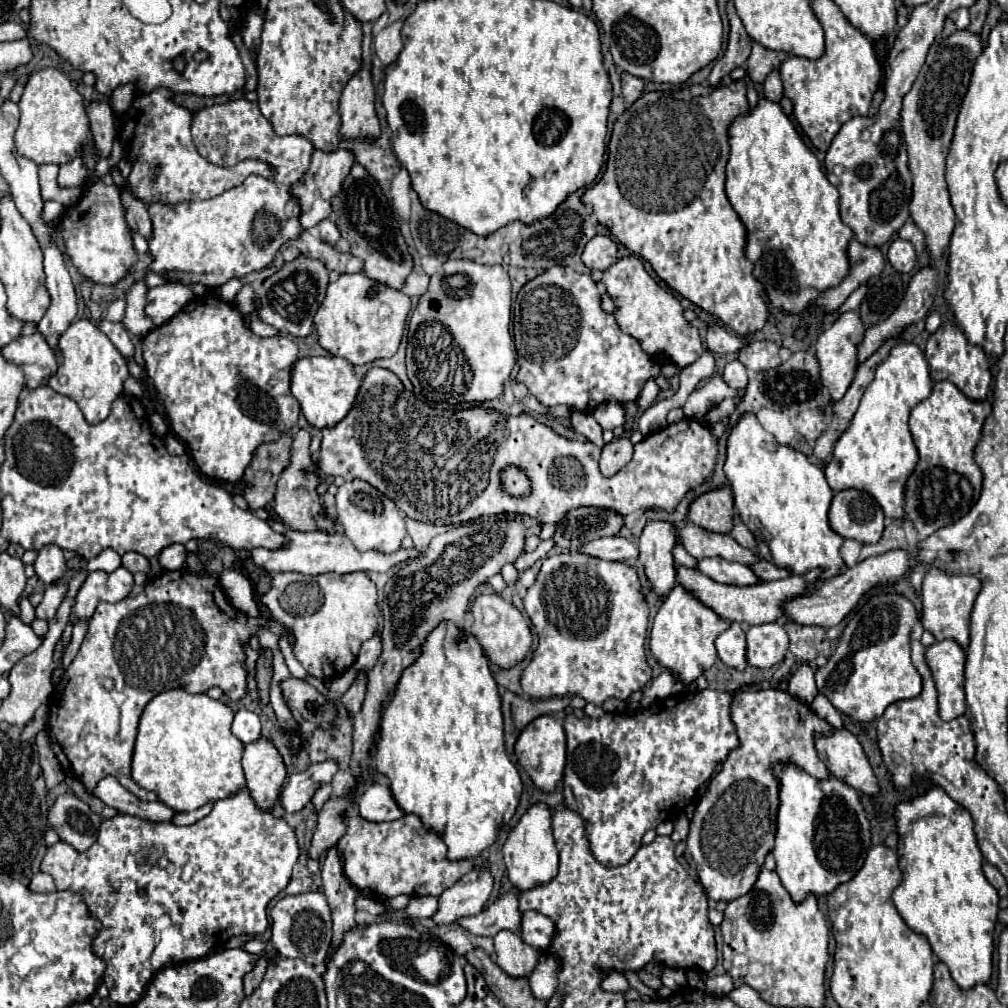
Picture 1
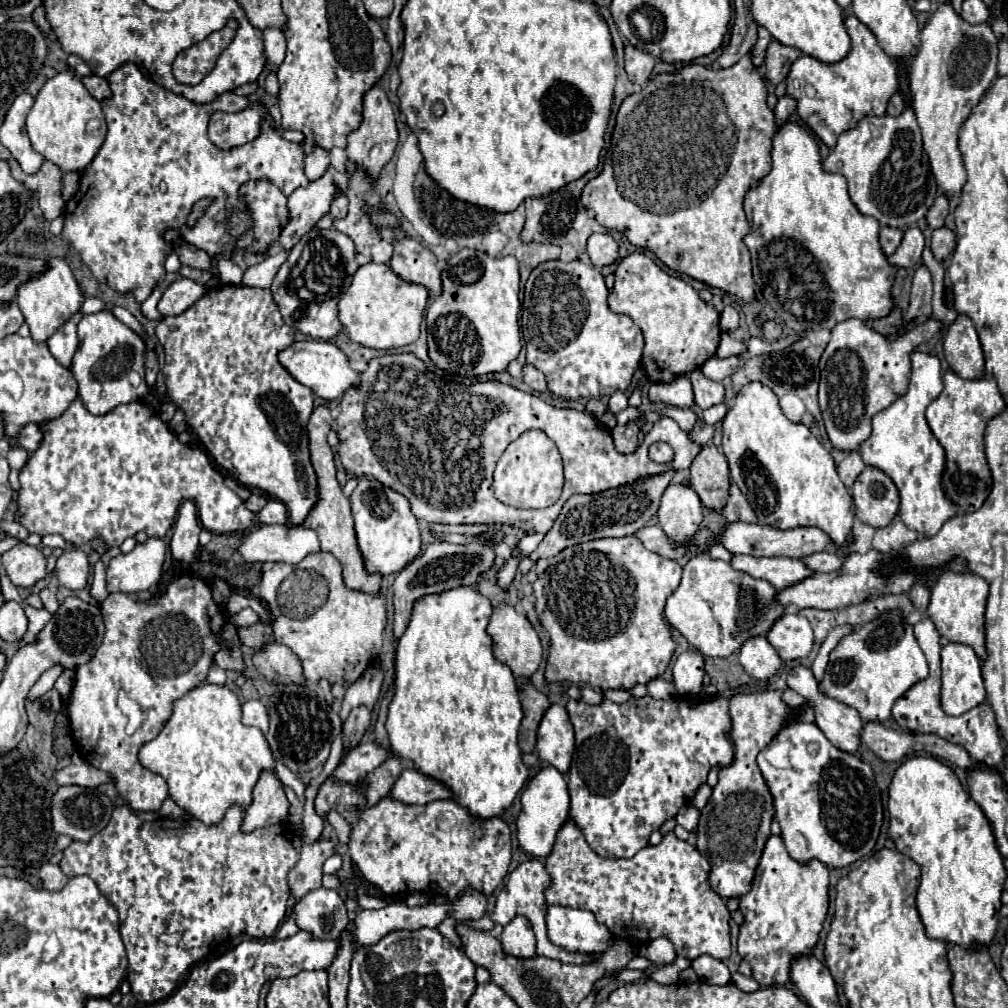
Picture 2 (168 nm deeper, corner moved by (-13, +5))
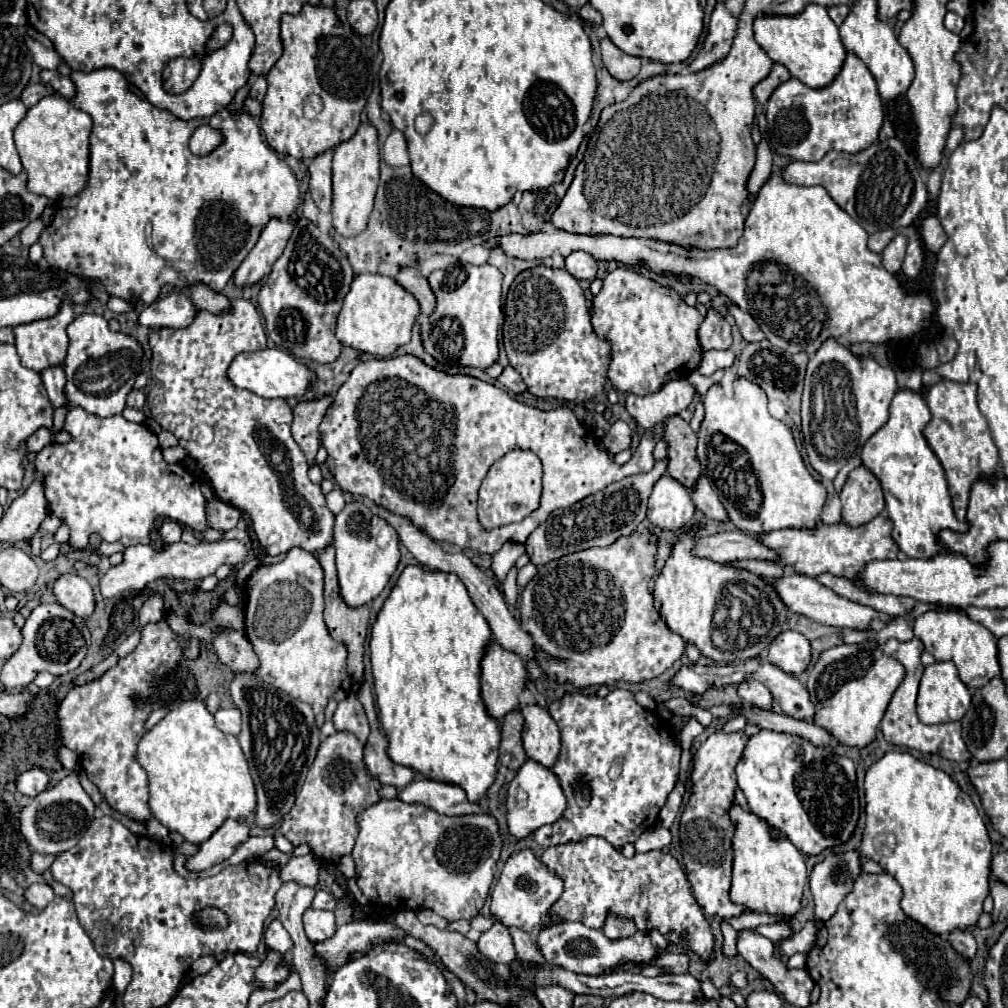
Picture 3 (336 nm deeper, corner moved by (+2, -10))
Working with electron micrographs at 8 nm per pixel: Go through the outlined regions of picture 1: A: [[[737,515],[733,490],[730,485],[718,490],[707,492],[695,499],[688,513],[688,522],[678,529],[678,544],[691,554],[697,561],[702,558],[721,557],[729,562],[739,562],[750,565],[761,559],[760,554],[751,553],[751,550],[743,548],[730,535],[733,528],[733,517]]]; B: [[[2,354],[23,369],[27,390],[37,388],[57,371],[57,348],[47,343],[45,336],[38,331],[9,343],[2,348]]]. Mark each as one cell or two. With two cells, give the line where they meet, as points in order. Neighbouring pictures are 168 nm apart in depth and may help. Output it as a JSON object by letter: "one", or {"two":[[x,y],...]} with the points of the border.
{"A":{"two":[[688,521],[700,525],[709,531],[729,534]]},"B":"one"}

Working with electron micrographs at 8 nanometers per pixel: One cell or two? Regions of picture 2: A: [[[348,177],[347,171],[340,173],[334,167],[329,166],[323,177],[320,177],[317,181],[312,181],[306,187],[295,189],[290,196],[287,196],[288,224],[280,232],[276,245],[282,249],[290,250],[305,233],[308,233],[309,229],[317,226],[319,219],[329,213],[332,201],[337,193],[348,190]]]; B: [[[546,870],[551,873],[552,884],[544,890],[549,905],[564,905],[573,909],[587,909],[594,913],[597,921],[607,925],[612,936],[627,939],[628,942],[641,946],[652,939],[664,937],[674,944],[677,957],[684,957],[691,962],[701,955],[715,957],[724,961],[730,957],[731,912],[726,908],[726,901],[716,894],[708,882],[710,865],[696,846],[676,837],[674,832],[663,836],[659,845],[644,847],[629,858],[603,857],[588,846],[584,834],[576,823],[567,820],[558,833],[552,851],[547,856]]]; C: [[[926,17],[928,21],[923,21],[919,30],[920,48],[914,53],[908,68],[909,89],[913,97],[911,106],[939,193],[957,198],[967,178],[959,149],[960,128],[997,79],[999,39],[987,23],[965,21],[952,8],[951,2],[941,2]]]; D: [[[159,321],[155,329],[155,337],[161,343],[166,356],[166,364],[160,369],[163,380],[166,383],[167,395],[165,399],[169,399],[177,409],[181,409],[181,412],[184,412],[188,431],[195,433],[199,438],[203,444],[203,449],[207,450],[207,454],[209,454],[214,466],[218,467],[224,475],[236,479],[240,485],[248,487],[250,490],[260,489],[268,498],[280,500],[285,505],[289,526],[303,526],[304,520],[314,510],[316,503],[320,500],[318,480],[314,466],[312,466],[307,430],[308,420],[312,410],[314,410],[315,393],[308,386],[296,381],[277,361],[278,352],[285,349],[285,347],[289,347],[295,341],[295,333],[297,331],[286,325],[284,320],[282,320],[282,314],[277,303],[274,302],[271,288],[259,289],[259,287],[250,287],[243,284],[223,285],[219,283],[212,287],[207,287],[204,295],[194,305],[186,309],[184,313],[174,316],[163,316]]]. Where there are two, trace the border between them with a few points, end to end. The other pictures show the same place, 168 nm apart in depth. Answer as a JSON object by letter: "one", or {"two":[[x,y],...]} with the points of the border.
{"A":"one","B":"one","C":"one","D":"one"}

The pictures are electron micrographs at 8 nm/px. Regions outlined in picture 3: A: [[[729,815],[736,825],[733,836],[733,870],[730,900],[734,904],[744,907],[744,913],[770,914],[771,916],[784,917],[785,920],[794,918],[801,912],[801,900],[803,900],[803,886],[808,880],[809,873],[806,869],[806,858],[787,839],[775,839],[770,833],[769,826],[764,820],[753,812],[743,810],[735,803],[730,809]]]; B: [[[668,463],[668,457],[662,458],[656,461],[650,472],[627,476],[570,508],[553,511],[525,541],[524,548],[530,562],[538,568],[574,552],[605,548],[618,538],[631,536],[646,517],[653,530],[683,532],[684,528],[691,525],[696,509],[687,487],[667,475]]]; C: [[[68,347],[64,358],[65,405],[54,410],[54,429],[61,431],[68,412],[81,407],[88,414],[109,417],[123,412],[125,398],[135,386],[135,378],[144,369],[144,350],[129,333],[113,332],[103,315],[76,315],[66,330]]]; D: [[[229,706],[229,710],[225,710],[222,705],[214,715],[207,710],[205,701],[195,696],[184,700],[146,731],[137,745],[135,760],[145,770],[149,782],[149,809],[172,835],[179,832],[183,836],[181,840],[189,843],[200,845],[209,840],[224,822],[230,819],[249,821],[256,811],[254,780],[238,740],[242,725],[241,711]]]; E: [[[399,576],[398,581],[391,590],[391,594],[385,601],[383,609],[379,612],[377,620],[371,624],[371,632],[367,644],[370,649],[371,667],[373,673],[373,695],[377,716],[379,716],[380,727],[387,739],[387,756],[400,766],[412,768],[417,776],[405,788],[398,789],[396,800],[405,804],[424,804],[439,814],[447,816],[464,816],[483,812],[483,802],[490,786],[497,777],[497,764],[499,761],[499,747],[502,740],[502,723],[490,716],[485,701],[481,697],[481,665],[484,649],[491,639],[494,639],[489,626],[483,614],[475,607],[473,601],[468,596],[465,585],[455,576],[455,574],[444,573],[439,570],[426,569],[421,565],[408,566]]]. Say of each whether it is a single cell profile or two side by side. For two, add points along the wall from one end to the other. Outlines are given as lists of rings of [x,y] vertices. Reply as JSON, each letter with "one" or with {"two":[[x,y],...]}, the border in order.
{"A":"one","B":{"two":[[666,475],[663,475],[652,487],[647,499],[646,516]]},"C":"one","D":{"two":[[214,715],[215,724],[224,733],[230,733],[237,737]]},"E":{"two":[[417,776],[456,784],[462,789],[468,801],[480,803]]}}

